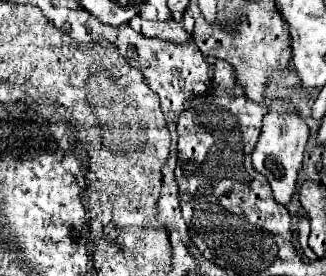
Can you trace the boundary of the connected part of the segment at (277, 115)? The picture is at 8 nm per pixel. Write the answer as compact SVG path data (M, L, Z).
M272 103L268 107L268 113L264 117L262 135L252 153L252 163L254 163L254 169L260 171L268 179L274 199L282 205L288 205L292 201L292 195L296 193L308 135L310 135L308 125L292 109L288 109L286 105L280 105L280 103Z

